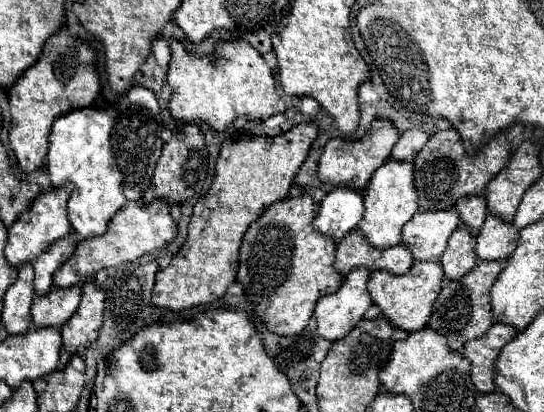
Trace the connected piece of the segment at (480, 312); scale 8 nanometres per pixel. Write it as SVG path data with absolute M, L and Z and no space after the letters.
M487 261L487 263L477 263L463 279L459 281L447 281L439 293L439 297L433 303L433 313L427 323L429 329L441 333L447 337L449 349L453 353L459 353L463 345L471 339L481 337L491 325L491 299L489 299L489 289L497 279L497 273L505 267L507 261Z

